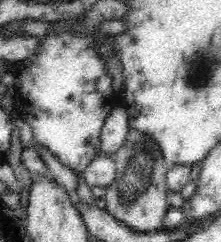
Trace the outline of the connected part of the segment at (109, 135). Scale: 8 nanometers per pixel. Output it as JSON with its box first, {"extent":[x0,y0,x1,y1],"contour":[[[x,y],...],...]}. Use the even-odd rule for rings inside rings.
{"extent":[101,105,129,156],"contour":[[[118,105],[104,119],[101,129],[101,151],[111,156],[116,153],[122,147],[129,129],[127,112],[122,105]]]}

